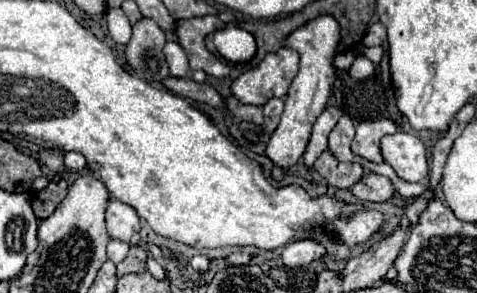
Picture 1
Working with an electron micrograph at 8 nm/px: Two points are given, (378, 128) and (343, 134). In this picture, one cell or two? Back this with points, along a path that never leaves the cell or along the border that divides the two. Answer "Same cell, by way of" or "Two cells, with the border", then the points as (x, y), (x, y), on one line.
Two cells, with the border (356, 124), (354, 140), (351, 143), (352, 152), (369, 160), (371, 163)

